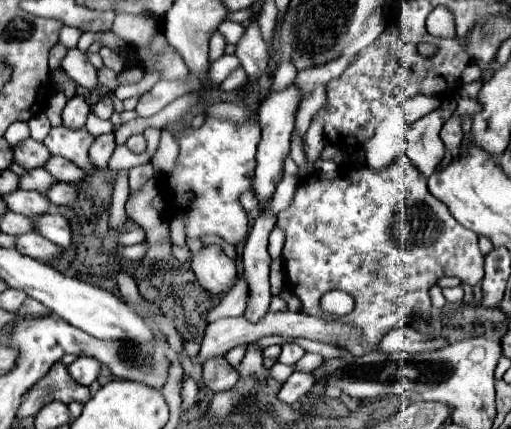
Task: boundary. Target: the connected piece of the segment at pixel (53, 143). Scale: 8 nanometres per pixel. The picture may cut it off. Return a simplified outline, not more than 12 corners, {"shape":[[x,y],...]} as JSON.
{"shape":[[53,127],[43,141],[53,155],[85,171],[95,137],[85,129]]}

